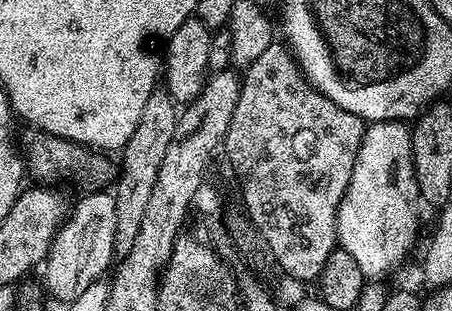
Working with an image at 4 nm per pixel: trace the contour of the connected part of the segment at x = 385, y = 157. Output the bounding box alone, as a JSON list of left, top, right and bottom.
[337,121,419,279]

